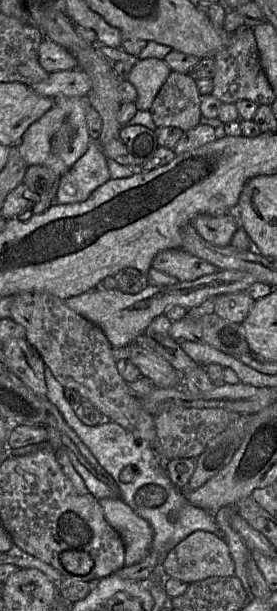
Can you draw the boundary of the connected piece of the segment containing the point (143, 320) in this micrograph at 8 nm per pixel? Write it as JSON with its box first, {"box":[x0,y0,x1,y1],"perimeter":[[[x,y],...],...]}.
{"box":[64,269,257,347],"perimeter":[[[219,269],[193,281],[177,282],[170,286],[148,285],[137,294],[125,294],[118,289],[92,289],[67,298],[64,302],[77,314],[97,325],[112,347],[123,347],[133,343],[154,318],[163,315],[170,307],[182,306],[188,310],[201,305],[210,297],[245,291],[257,281],[254,275],[246,271]]]}

